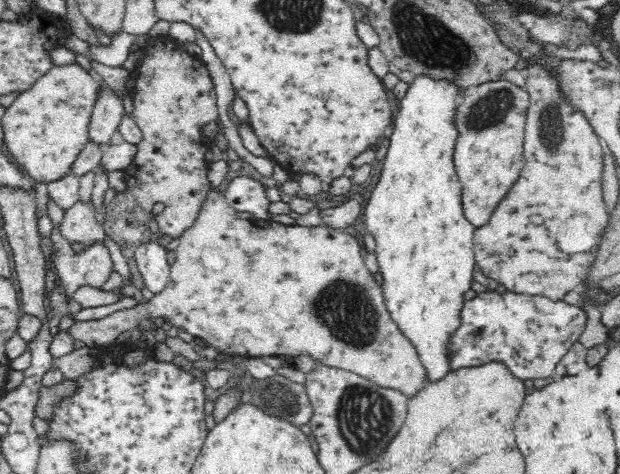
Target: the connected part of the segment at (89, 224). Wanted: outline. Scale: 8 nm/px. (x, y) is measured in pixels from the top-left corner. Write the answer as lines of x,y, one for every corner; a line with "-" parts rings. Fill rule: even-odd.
91,199
77,200
71,207
64,209
60,230
70,243
79,241
89,246
97,239
103,239
105,229
106,225
97,218
97,208

